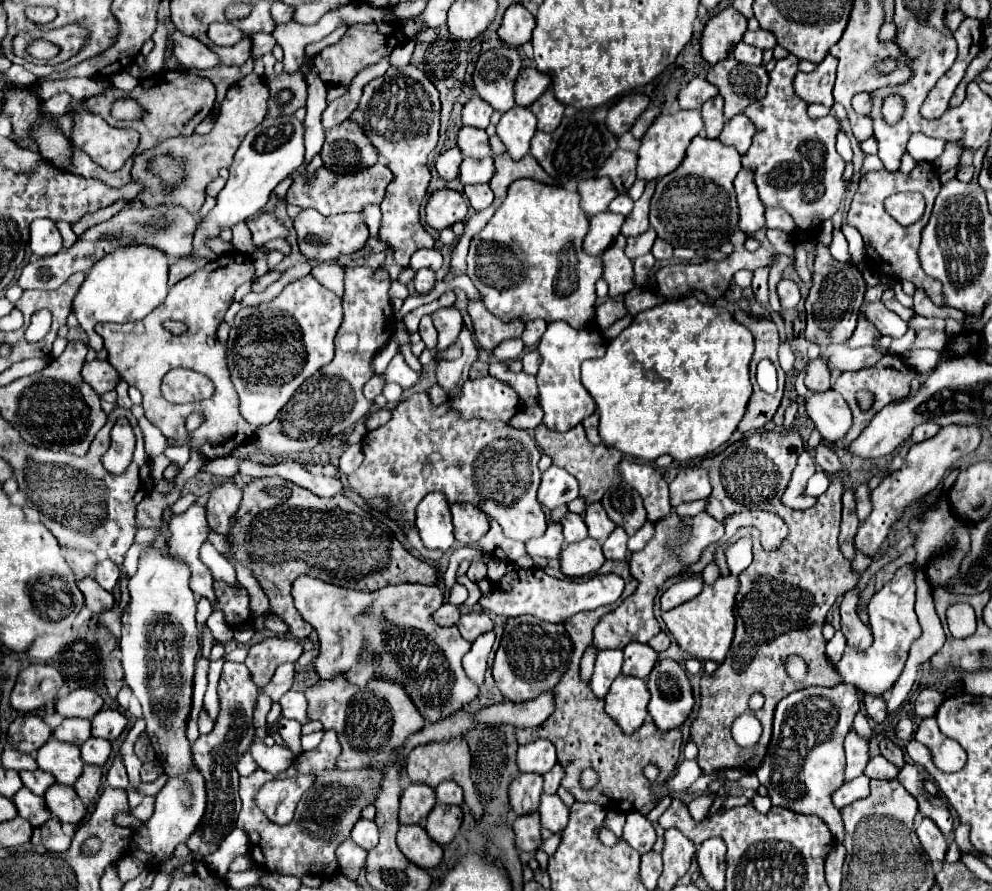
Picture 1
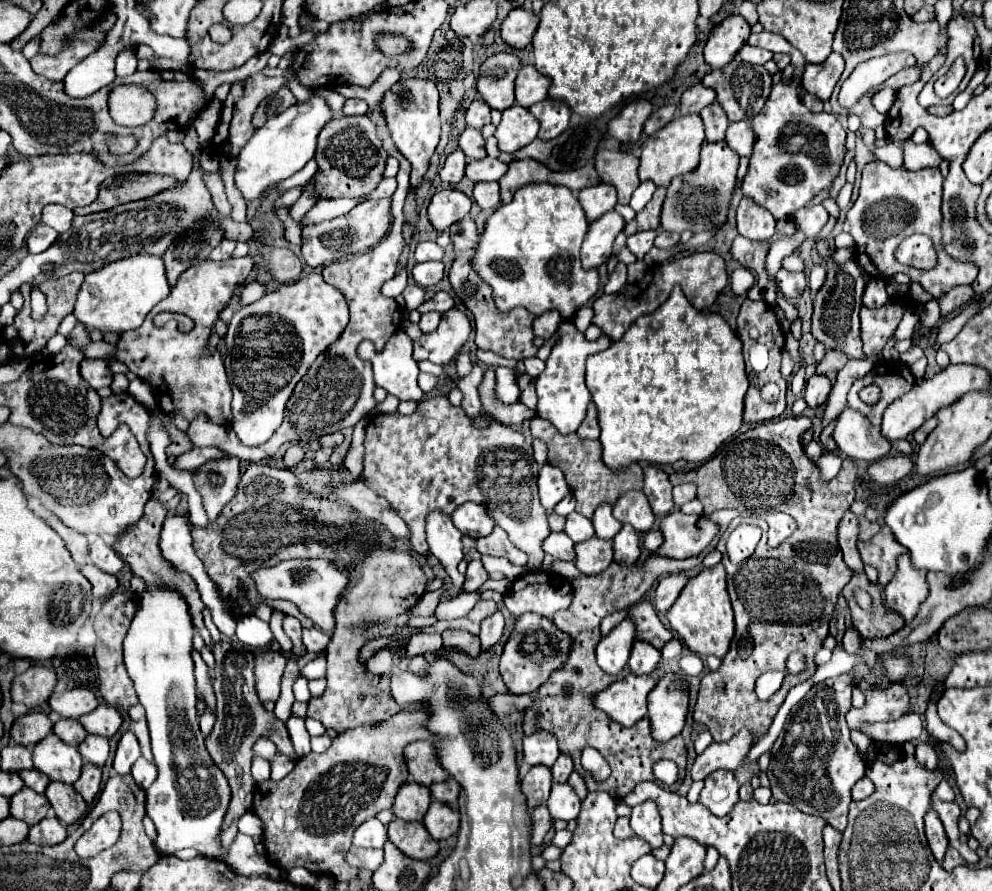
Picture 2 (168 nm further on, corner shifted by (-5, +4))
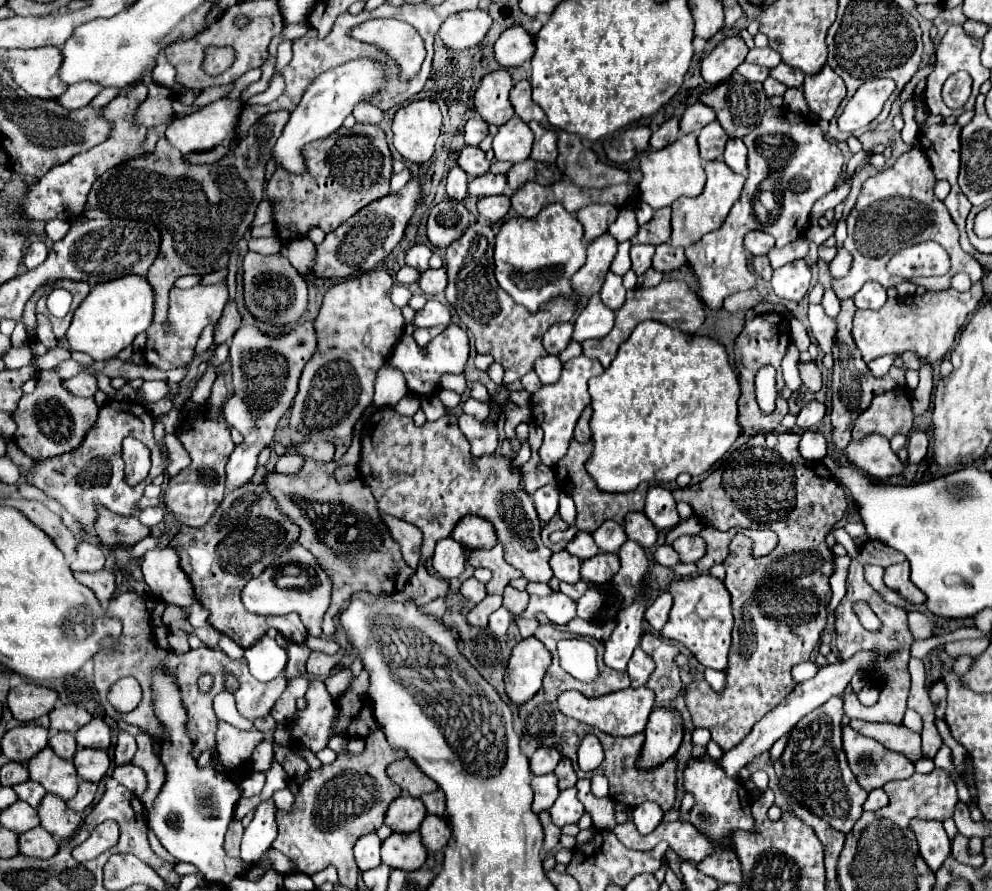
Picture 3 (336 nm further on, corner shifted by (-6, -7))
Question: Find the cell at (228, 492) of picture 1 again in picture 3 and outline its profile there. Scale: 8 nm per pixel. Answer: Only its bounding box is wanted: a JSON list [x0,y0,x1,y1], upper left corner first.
[163,410,235,528]

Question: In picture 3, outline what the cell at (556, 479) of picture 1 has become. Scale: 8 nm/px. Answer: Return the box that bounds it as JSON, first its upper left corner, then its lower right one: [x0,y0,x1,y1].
[531,484,559,524]

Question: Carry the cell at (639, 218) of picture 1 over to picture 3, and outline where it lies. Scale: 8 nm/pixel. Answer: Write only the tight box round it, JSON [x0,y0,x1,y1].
[631,208,671,244]

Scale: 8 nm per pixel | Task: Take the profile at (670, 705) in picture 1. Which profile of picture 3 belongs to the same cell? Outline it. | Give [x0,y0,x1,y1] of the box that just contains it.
[639,706,683,768]

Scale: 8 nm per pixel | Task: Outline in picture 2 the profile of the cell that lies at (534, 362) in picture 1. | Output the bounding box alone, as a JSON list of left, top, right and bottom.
[524,357,544,379]

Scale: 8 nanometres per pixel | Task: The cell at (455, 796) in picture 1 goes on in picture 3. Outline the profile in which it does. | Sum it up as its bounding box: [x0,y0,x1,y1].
[421,790,445,816]

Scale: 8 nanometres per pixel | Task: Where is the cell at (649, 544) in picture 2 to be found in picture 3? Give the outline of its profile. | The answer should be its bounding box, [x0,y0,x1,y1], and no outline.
[653,544,679,566]

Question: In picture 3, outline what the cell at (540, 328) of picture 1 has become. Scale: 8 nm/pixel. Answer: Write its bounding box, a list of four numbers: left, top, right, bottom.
[543,322,573,354]

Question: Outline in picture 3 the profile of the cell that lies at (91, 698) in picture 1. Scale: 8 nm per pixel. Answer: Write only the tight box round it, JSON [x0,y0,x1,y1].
[49,704,93,734]

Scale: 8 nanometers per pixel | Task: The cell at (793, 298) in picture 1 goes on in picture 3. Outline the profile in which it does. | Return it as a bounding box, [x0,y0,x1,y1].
[771,260,811,302]

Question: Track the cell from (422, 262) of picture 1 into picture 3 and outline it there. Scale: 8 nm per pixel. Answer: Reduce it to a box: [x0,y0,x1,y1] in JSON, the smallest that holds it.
[405,244,431,270]

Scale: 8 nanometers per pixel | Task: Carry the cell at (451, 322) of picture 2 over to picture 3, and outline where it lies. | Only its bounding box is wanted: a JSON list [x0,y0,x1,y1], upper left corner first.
[391,324,469,396]

